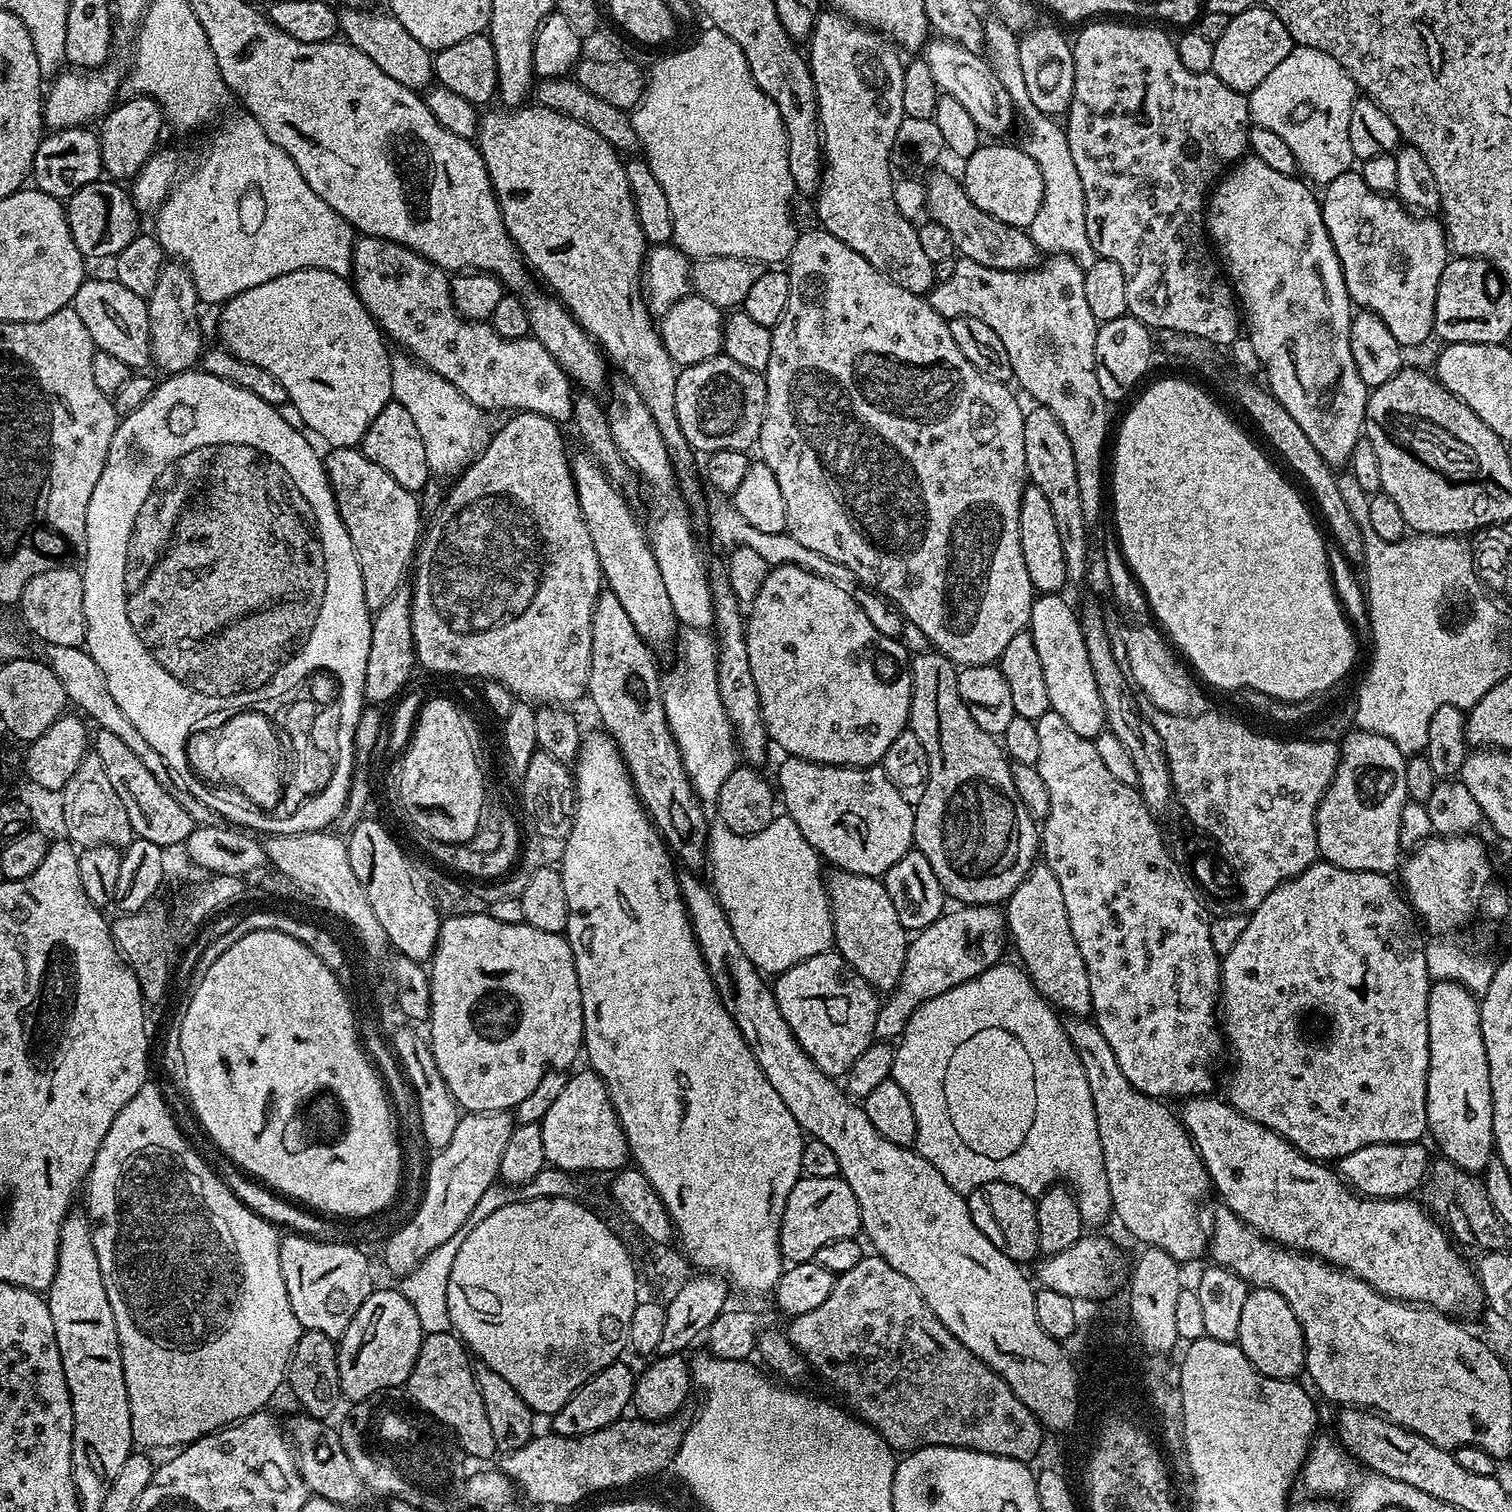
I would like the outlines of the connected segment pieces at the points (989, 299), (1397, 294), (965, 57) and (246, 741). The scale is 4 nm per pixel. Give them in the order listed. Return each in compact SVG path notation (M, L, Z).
M1052 254L1044 265L1024 269L1023 272L1007 272L994 270L990 266L982 266L982 262L974 262L963 258L956 260L954 274L950 278L939 281L926 299L934 310L945 320L953 320L959 316L982 318L994 334L1006 346L1006 354L1010 354L1010 366L1015 383L1020 383L1039 407L1050 410L1054 418L1066 430L1066 438L1070 438L1070 446L1074 450L1074 470L1078 474L1078 502L1082 506L1082 514L1089 526L1096 526L1100 520L1100 495L1106 492L1106 452L1104 456L1104 439L1108 436L1108 412L1102 390L1098 386L1096 373L1096 329L1098 322L1094 314L1090 314L1090 305L1086 302L1086 293L1082 286L1084 269L1071 256Z
M1356 170L1338 174L1338 178L1323 185L1320 209L1322 222L1326 222L1330 242L1334 242L1334 250L1340 259L1346 290L1353 305L1357 309L1378 314L1378 318L1386 322L1390 334L1394 334L1394 338L1400 343L1401 349L1416 348L1428 339L1433 339L1436 287L1442 278L1442 270L1450 259L1445 225L1439 219L1429 218L1424 214L1413 214L1399 199L1391 195L1371 192Z
M932 38L926 44L926 59L930 74L934 74L934 82L941 93L957 99L970 113L970 118L974 118L981 133L988 135L989 132L992 138L1003 137L1000 135L1011 126L1014 119L1012 100L985 57L980 52L972 52L969 48L955 44L953 40Z
M240 710L229 715L220 728L220 737L212 748L212 764L225 780L247 803L265 810L275 809L280 800L280 740L272 724L260 710Z

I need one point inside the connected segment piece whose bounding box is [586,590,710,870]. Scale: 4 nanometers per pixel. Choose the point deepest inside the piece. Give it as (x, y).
(625, 687)

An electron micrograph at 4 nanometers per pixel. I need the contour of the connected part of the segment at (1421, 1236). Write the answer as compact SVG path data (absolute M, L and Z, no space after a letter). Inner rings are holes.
M1215 1095L1194 1096L1183 1101L1184 1109L1179 1109L1178 1115L1184 1129L1192 1138L1193 1144L1200 1152L1200 1160L1206 1166L1211 1187L1221 1196L1223 1207L1229 1208L1235 1216L1246 1221L1255 1232L1260 1232L1266 1240L1273 1240L1275 1244L1280 1244L1283 1248L1291 1248L1294 1252L1302 1252L1310 1256L1317 1256L1319 1260L1325 1260L1332 1267L1357 1276L1362 1282L1366 1282L1374 1290L1378 1290L1384 1296L1389 1296L1392 1300L1407 1300L1409 1304L1419 1304L1429 1308L1437 1308L1439 1312L1451 1314L1456 1318L1464 1318L1467 1312L1476 1312L1480 1306L1482 1308L1482 1293L1480 1281L1477 1280L1477 1273L1473 1265L1468 1265L1460 1257L1461 1249L1454 1243L1451 1235L1446 1231L1445 1225L1437 1217L1433 1216L1423 1203L1412 1201L1412 1198L1401 1198L1399 1200L1374 1200L1371 1196L1361 1196L1344 1182L1344 1177L1340 1175L1335 1167L1327 1163L1312 1160L1308 1156L1302 1155L1289 1140L1279 1136L1274 1130L1246 1118L1237 1108L1225 1102L1223 1099L1215 1100Z

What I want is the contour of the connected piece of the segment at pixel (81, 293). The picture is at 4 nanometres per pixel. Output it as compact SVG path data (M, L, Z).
M115 278L109 280L85 279L82 286L78 286L78 294L72 299L71 307L76 309L78 318L82 318L82 326L90 330L90 338L93 345L99 351L106 354L114 354L114 358L119 358L126 362L130 370L144 370L149 367L152 358L152 347L150 346L150 326L148 325L148 305L145 298L139 297L133 291L122 286Z

